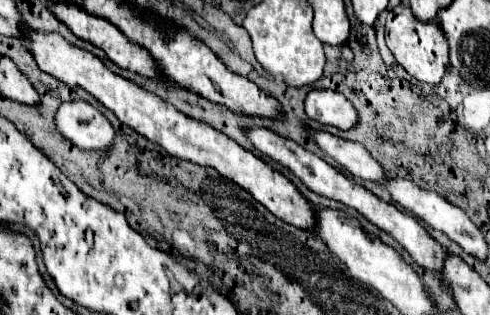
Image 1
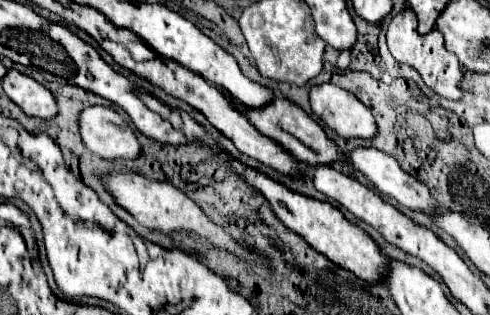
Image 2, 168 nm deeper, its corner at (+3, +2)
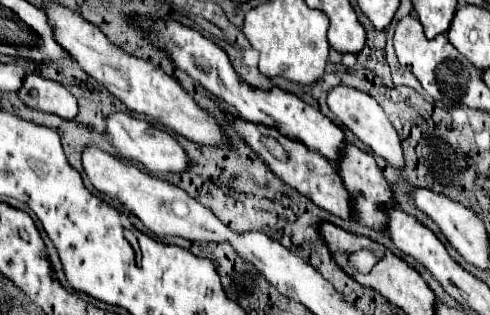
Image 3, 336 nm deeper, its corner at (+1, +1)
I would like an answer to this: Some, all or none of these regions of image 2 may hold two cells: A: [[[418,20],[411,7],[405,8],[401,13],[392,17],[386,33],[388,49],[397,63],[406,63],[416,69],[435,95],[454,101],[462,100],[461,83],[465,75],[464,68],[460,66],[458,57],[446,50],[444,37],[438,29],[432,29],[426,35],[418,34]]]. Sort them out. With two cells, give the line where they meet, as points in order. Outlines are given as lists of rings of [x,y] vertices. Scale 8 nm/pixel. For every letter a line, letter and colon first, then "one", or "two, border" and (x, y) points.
A: one

